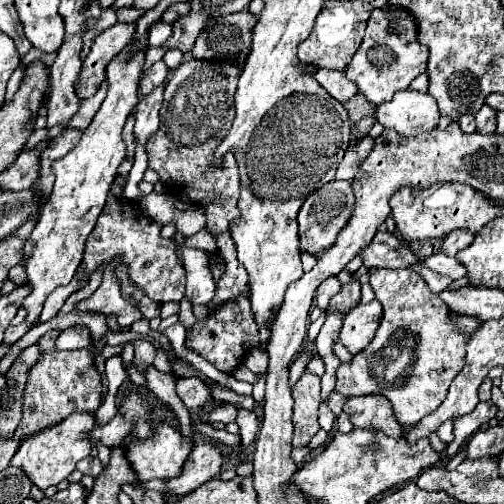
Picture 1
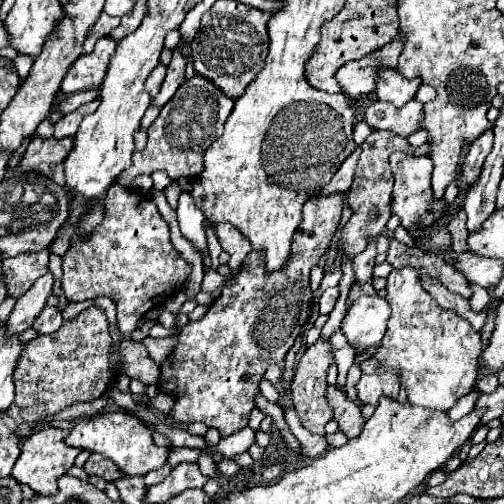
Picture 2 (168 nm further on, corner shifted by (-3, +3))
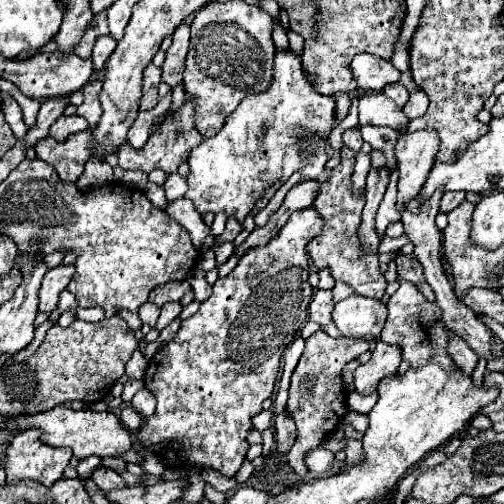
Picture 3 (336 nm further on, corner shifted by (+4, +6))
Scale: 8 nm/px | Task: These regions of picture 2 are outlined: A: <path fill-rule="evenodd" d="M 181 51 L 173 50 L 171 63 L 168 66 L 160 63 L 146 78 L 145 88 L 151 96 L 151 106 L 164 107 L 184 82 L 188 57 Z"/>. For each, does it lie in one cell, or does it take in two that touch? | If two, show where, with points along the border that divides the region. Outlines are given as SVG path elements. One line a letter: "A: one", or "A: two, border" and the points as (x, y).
A: two, border (167, 66), (159, 90), (152, 98)

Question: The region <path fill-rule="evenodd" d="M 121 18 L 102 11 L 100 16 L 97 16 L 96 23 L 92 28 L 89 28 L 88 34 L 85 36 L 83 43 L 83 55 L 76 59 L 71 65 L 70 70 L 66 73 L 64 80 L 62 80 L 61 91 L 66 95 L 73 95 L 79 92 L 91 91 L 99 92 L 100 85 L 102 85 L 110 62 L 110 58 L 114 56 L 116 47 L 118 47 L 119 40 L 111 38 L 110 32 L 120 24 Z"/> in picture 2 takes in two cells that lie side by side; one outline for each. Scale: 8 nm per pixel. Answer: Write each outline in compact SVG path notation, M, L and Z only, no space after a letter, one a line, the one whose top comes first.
M102 11L100 16L97 16L96 23L93 24L92 28L89 28L88 34L85 36L83 43L83 54L92 52L96 41L99 37L110 34L112 30L120 24L121 18Z
M109 34L99 37L92 52L80 55L71 65L62 80L62 93L70 96L85 91L99 92L118 43Z

